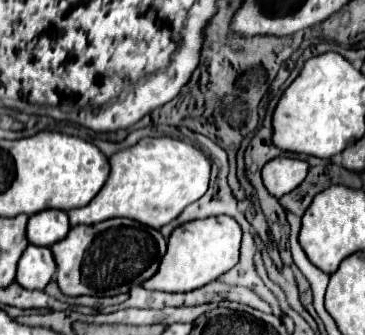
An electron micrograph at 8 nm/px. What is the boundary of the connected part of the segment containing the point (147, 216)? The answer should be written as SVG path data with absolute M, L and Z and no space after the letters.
M170 136L142 138L138 144L110 156L110 180L106 188L102 188L86 208L70 210L70 224L98 224L108 218L124 216L140 224L162 228L208 190L210 170L212 164L208 156L190 142Z

